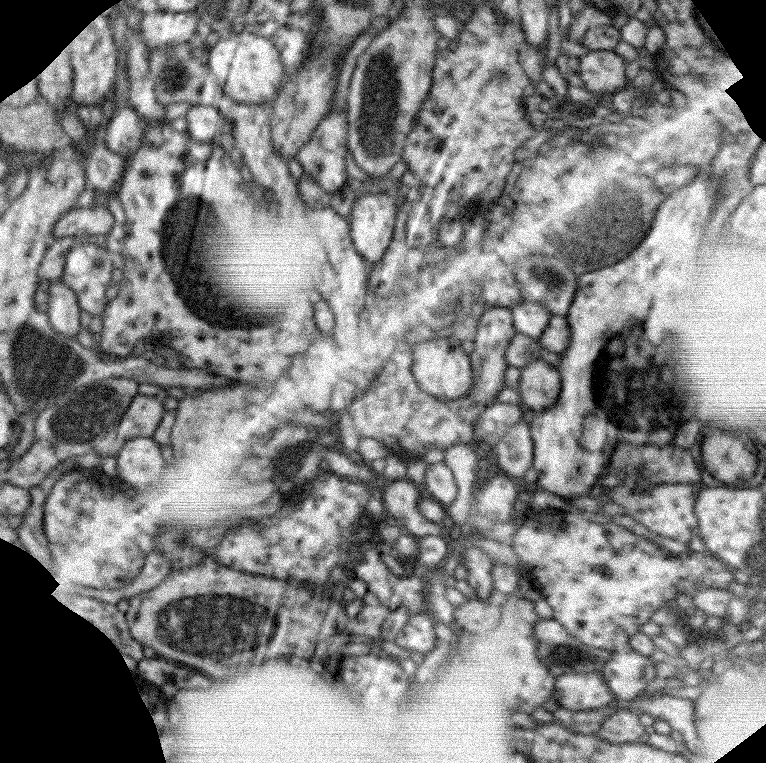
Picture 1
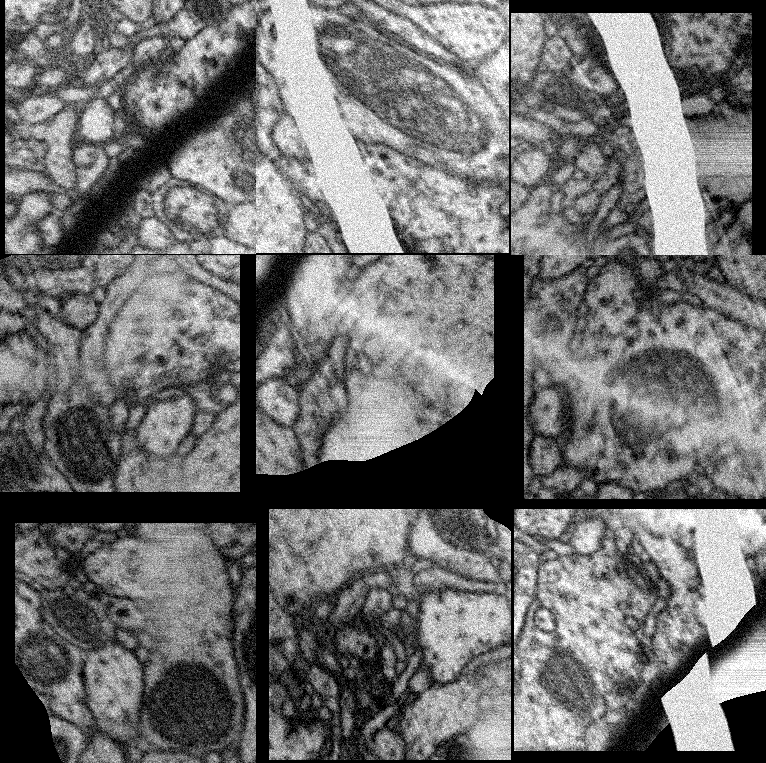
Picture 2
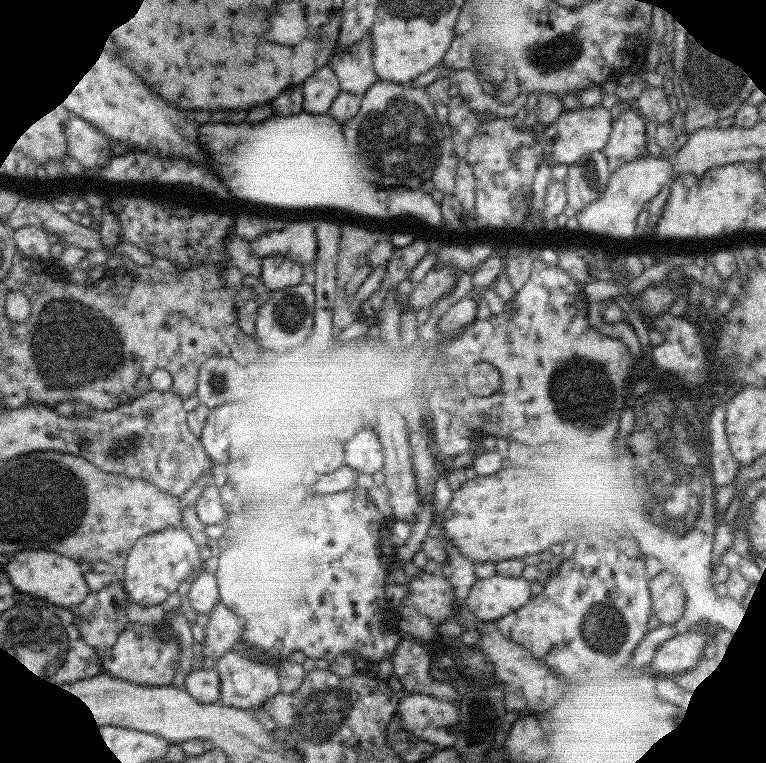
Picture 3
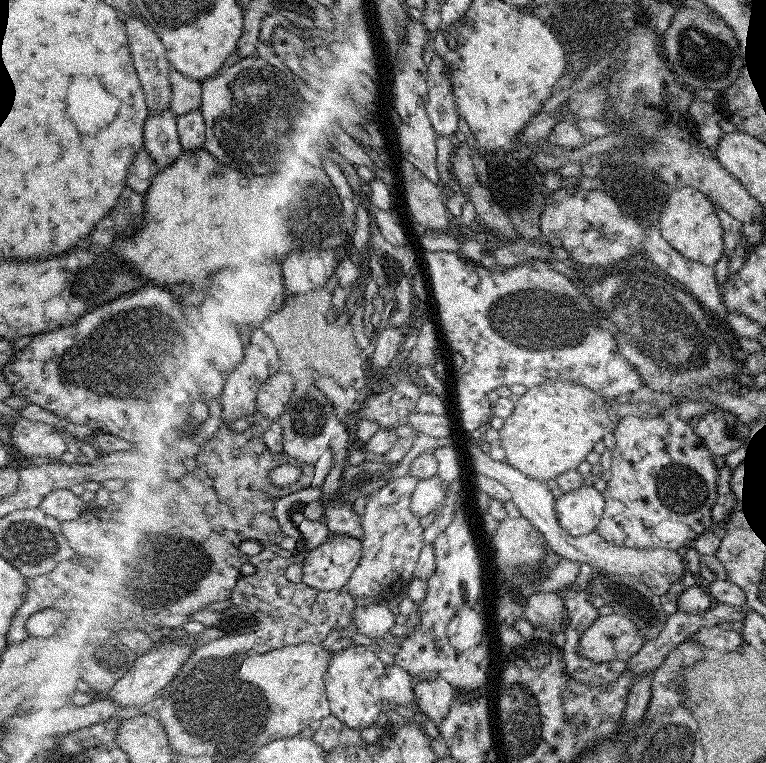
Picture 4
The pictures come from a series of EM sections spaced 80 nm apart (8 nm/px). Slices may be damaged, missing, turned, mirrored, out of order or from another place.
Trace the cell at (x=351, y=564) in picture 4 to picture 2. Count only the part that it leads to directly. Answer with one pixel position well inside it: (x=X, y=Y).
(x=546, y=513)

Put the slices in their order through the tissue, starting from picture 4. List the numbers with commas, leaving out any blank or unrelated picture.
4, 3, 2, 1

